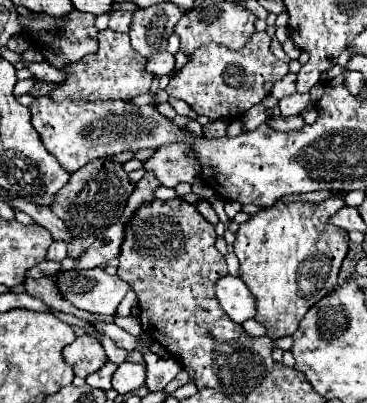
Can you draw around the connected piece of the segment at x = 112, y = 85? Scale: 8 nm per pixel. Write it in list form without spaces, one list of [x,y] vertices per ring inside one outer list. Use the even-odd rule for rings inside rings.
[[[101,30],[97,36],[97,52],[83,56],[79,62],[67,64],[67,78],[49,92],[53,102],[61,100],[131,100],[139,94],[145,94],[151,86],[153,74],[145,72],[145,58],[137,54],[129,44],[129,34],[119,34],[113,30]]]

